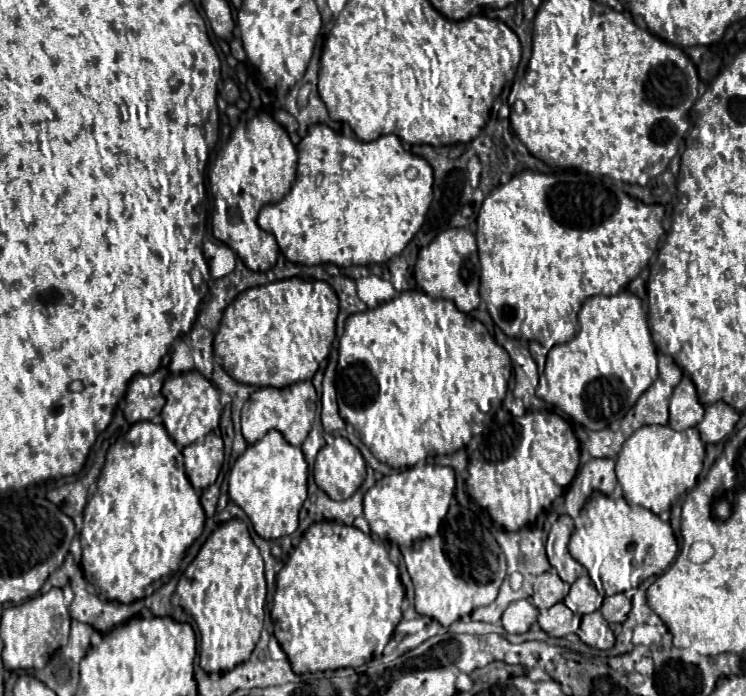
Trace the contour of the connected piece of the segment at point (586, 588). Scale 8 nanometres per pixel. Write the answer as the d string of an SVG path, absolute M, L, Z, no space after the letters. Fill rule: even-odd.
M582 575L572 583L570 593L564 599L564 605L576 615L588 615L600 609L602 597L598 595L592 579L588 575Z

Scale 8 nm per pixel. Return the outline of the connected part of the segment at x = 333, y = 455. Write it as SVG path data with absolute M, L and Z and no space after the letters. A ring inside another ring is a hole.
M336 437L324 445L316 457L314 481L334 501L344 501L356 493L366 479L366 461L348 439Z

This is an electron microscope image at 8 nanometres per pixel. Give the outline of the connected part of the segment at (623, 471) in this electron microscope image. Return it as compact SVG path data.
M668 425L640 427L626 439L616 461L616 477L622 485L624 499L630 505L640 505L656 515L668 511L672 503L686 493L698 479L704 467L704 443L698 431L674 431Z

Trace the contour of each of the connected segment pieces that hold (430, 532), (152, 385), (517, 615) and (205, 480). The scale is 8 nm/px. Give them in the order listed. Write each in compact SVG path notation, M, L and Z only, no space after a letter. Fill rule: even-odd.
M416 465L410 469L402 469L398 473L386 475L368 493L364 495L364 517L370 525L370 531L382 539L382 541L394 541L398 545L412 543L422 537L434 537L440 529L442 519L445 519L450 507L450 501L454 497L454 487L456 487L456 473L452 467L442 467L442 465Z
M162 367L152 375L136 375L126 393L126 409L124 415L130 423L136 421L150 421L156 415L160 415L166 399L160 393L164 379L168 377L168 369Z
M520 599L508 605L508 609L502 615L502 627L508 633L526 633L530 629L530 625L536 621L538 617L538 609L528 601L528 599Z
M210 433L204 439L184 447L182 455L186 463L186 475L192 487L200 493L216 481L220 467L224 463L222 437L218 433Z

